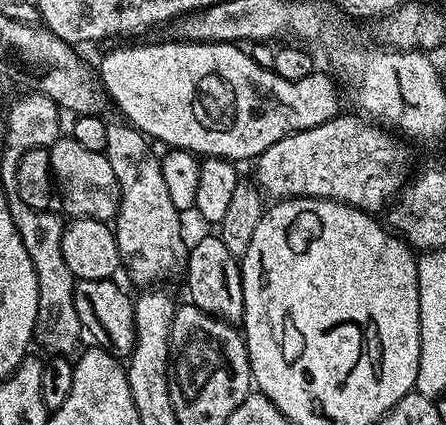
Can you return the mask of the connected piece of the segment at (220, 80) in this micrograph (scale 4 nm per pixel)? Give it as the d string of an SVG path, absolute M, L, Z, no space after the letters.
M168 39L169 41L161 41L158 45L129 45L126 49L113 49L101 61L101 69L99 65L99 76L101 84L105 86L105 92L108 100L117 104L117 109L122 118L134 129L138 129L140 133L144 133L146 137L154 142L162 141L165 147L169 149L187 149L194 155L200 155L202 158L207 157L223 157L227 161L234 163L242 163L248 159L256 159L263 151L267 151L267 147L271 147L271 143L279 143L279 139L283 139L292 133L298 133L304 129L311 127L319 127L319 123L330 121L331 118L338 116L337 109L337 89L339 85L336 80L328 72L314 71L311 75L307 75L307 79L299 79L298 81L288 81L283 79L278 73L274 73L272 69L264 69L259 67L259 63L255 63L255 59L248 52L245 53L244 48L238 47L233 43L210 43L207 41L178 41L176 39Z

